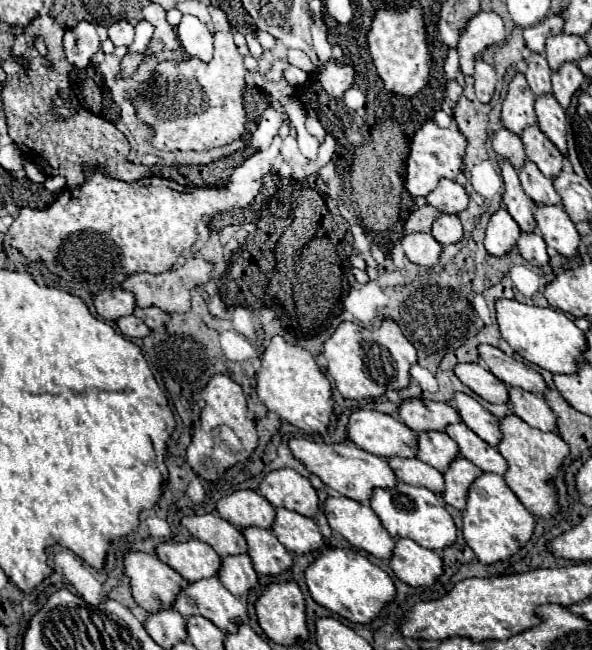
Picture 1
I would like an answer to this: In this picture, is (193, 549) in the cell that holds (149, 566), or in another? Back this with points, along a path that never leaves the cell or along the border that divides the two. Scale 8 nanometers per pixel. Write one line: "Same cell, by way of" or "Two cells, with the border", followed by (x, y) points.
Two cells, with the border (157, 557), (164, 564), (176, 570), (182, 578), (187, 580), (187, 583)

